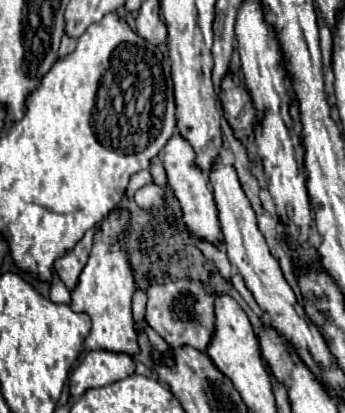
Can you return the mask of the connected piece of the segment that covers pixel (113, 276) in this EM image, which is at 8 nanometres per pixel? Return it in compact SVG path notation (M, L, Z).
M113 209L97 227L93 235L93 249L89 253L89 261L85 269L81 269L81 277L77 279L75 289L71 291L71 309L83 311L91 317L93 327L89 337L85 339L85 349L105 349L115 353L137 353L137 333L133 327L131 315L131 297L137 291L135 273L129 265L127 253L123 251L121 239L129 229L129 213L127 209Z

